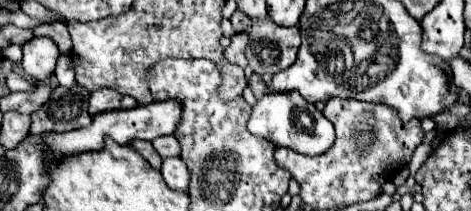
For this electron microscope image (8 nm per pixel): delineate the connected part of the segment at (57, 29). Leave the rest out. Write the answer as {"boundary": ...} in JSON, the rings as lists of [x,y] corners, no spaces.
{"boundary":[[[55,22],[55,24],[41,24],[37,28],[33,28],[35,36],[47,36],[51,38],[59,50],[63,54],[67,54],[71,50],[71,38],[69,38],[69,30],[67,30],[67,24],[65,22]]]}

